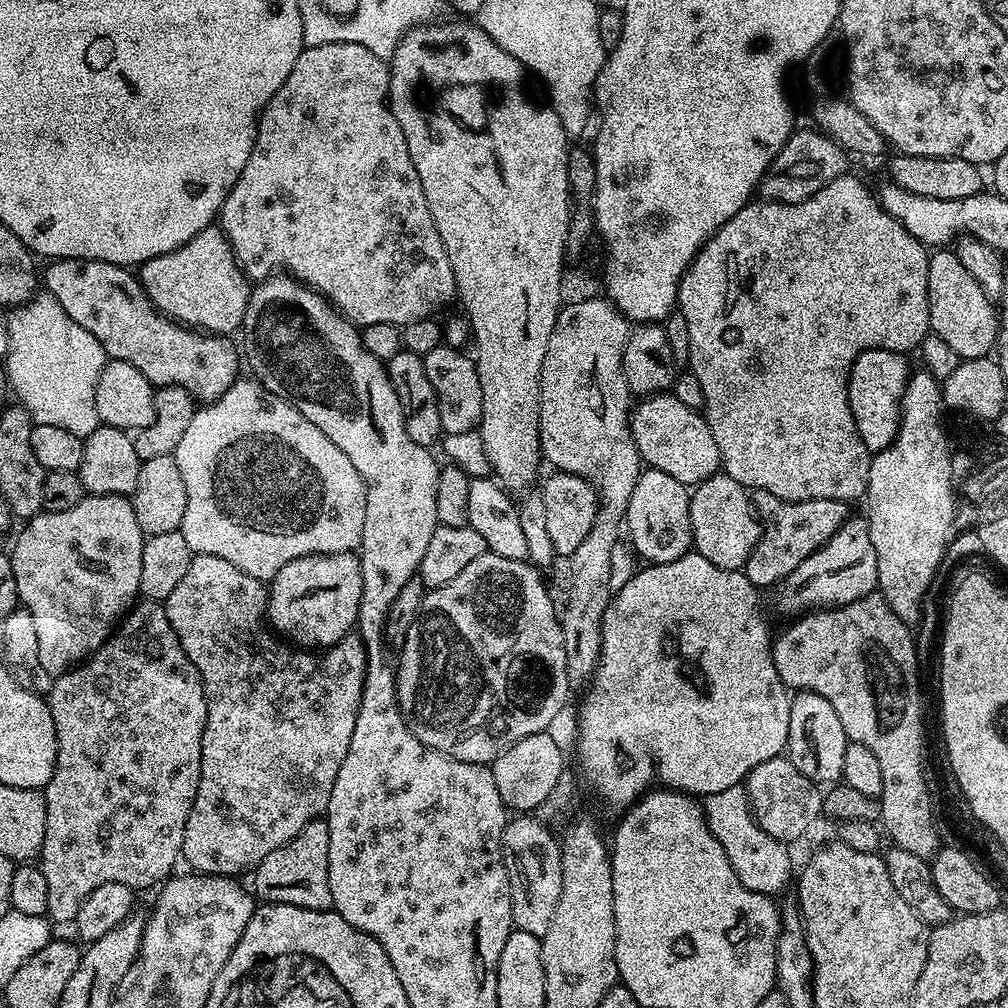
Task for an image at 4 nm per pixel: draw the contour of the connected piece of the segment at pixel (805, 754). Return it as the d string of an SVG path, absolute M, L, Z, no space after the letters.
M803 690L791 697L790 726L788 727L788 746L786 755L791 764L798 766L806 778L810 778L817 786L831 786L842 777L842 757L846 754L846 746L850 743L846 730L842 730L842 722L838 722L838 714L822 694L814 694Z

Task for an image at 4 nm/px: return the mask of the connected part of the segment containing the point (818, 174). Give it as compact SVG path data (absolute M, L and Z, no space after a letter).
M797 127L792 136L778 150L773 158L772 164L768 167L768 173L760 179L758 189L759 195L766 200L776 200L780 204L797 204L822 190L834 178L845 175L849 171L849 153L834 142L824 132L815 127Z

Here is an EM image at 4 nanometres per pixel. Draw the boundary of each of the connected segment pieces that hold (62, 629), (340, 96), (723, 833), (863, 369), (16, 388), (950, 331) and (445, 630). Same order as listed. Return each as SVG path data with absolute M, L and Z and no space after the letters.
M85 495L78 506L61 512L41 511L23 525L10 551L19 603L30 610L38 633L38 662L53 678L88 659L107 642L122 617L137 603L146 539L127 496Z
M326 42L326 46L304 47L302 54L298 54L298 62L294 62L294 70L290 70L290 78L286 78L286 82L278 86L278 94L274 94L274 98L270 98L270 102L261 111L250 162L246 162L246 170L242 170L238 182L234 182L218 217L218 227L228 236L236 261L240 263L240 269L249 281L266 280L287 269L300 283L324 295L350 323L357 326L374 322L403 326L426 320L435 317L439 308L444 308L451 300L453 303L457 299L456 279L450 258L446 254L446 246L442 246L442 238L434 226L430 206L426 206L426 194L422 190L418 170L414 170L402 126L398 126L388 106L389 71L385 60L378 58L374 50L366 50L366 46L358 42Z
M744 784L730 786L730 790L718 790L718 794L703 797L704 817L710 826L710 834L718 838L718 846L726 850L726 858L730 858L730 866L734 866L734 874L738 874L738 882L746 886L746 890L754 890L763 896L775 897L788 884L792 876L792 856L788 853L789 845L782 840L770 838L752 813L748 790Z
M871 348L858 354L850 370L848 379L850 414L854 414L854 426L858 426L862 442L866 442L868 451L873 454L886 450L886 446L890 446L890 442L894 442L898 434L900 403L904 401L904 391L910 375L908 359L909 357L903 352Z
M37 294L25 304L19 305L7 313L10 346L6 363L6 375L15 399L28 413L33 421L46 426L62 426L62 430L70 430L70 434L78 437L89 436L94 431L92 425L92 408L95 406L94 386L98 386L98 374L102 374L105 354L98 338L90 334L58 302L53 296Z
M936 250L928 257L928 309L931 331L938 338L943 338L961 360L989 355L997 347L997 309L993 301L982 294L982 286L970 278L955 251Z
M487 551L478 558L474 558L474 562L470 562L470 566L466 566L466 570L461 570L457 576L450 578L450 582L446 582L440 588L425 591L418 614L404 639L404 646L398 652L396 693L404 721L427 748L433 748L450 758L461 760L467 764L488 766L510 746L514 746L514 742L518 742L522 738L530 738L530 734L547 732L553 727L551 724L555 722L556 715L563 710L564 703L568 700L570 685L568 667L566 666L566 645L562 642L562 626L558 608L557 605L556 608L552 605L552 596L548 593L548 588L539 575L543 576L531 563L523 560L511 560Z

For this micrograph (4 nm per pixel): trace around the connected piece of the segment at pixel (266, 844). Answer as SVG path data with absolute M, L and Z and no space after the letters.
M214 554L193 555L190 570L182 577L182 582L174 586L173 592L163 601L166 618L170 618L170 626L174 626L174 634L178 634L178 642L182 642L182 650L186 650L186 658L194 662L198 674L204 683L206 694L206 726L202 734L202 762L200 763L200 781L198 794L194 798L194 806L190 810L190 818L186 818L186 830L182 838L182 860L188 863L193 873L205 876L239 877L239 872L251 873L266 858L266 854L278 850L278 846L286 846L290 838L302 830L310 821L323 817L328 810L330 790L334 790L334 778L338 778L338 769L342 766L342 758L350 750L350 738L354 735L354 722L358 719L358 706L362 698L362 690L366 682L366 666L368 655L366 646L359 635L343 636L331 648L323 650L301 650L291 643L274 635L266 617L268 614L268 590L265 581L250 578L238 566L226 562L226 558L218 558Z

